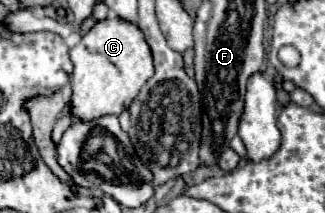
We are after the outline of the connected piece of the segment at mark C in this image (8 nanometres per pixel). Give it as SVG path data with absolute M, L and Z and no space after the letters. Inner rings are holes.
M120 18L98 22L74 48L70 48L74 64L70 78L70 112L74 120L90 122L106 114L120 116L136 98L144 82L154 74L152 54L136 24Z

